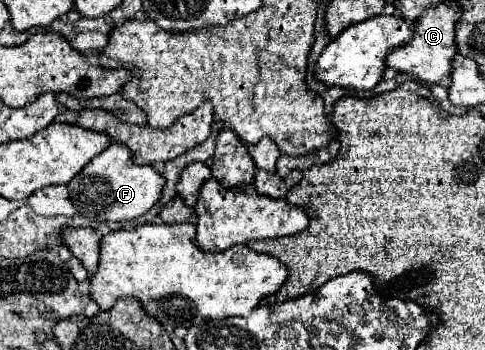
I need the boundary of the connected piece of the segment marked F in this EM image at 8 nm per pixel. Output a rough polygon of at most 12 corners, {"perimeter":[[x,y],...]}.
{"perimeter":[[111,142],[69,184],[77,212],[133,220],[165,178]]}

